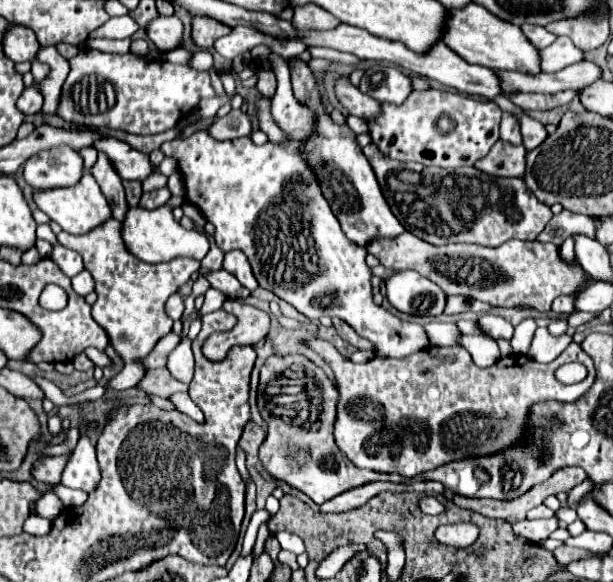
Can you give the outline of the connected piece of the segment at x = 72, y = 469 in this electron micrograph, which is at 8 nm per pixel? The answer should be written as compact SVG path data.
M80 433L78 445L72 451L72 457L62 473L62 485L70 489L82 489L90 493L100 481L100 469L96 461L96 449L88 435Z

